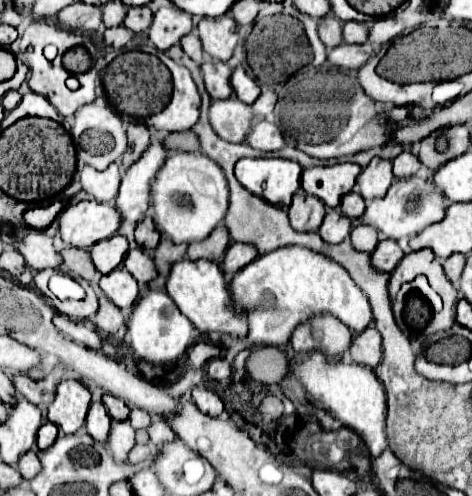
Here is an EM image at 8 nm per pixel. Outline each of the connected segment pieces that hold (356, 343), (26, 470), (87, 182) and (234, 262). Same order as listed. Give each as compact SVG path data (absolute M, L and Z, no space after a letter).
M367 326L363 332L357 332L351 340L349 354L353 362L375 368L381 358L381 334L373 326Z
M29 450L27 454L23 454L23 456L19 458L19 462L17 462L17 470L21 472L21 476L23 476L25 480L29 480L31 476L39 474L41 464L39 464L37 454L35 454L35 452L31 452L31 450Z
M109 164L109 168L103 170L103 172L99 172L91 166L85 166L81 170L83 190L89 192L99 202L107 202L107 200L115 198L119 182L121 182L121 174L119 174L117 164Z
M233 244L225 252L225 258L223 258L221 266L227 274L235 274L243 266L247 266L255 256L257 256L257 250L251 244Z

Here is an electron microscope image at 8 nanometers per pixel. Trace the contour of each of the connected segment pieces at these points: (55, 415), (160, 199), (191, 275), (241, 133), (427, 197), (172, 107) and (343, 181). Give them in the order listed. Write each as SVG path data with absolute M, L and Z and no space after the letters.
M63 380L59 386L57 386L57 392L55 392L55 400L49 404L49 420L65 434L73 434L83 422L85 422L85 414L87 414L87 408L89 408L89 402L91 402L91 394L89 390L77 382L77 380Z
M173 152L159 168L151 184L153 222L163 238L173 244L193 244L211 234L223 220L229 204L229 188L223 170L201 152Z
M181 260L173 266L169 280L167 280L167 292L173 298L173 302L179 306L179 310L199 328L207 332L217 332L217 334L235 334L235 336L245 336L247 334L247 322L243 316L235 316L233 310L229 310L231 298L225 282L225 274L215 262L199 260Z
M233 96L213 100L209 108L209 122L219 138L227 142L243 142L251 128L251 108Z
M409 176L407 180L397 180L385 198L375 198L367 204L365 212L361 218L355 218L351 224L369 224L377 228L381 240L401 240L401 238L411 238L419 234L423 228L427 228L433 222L443 220L445 214L445 198L435 190L431 180L423 180L417 176Z
M163 52L163 62L171 66L171 76L175 78L175 90L171 102L167 104L167 110L163 110L163 114L155 114L155 118L147 118L145 126L161 132L183 132L197 122L201 98L189 70L183 64L171 60L165 52Z
M357 164L307 168L301 174L301 188L307 194L313 194L319 200L323 200L327 206L335 208L335 206L339 206L341 196L351 192L359 172L361 172L361 168Z

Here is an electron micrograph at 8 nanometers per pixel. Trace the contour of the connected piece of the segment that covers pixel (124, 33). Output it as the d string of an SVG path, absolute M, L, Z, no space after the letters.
M115 26L115 28L107 28L103 32L103 42L107 46L113 46L113 48L125 48L125 44L133 38L133 32L127 30L125 26Z

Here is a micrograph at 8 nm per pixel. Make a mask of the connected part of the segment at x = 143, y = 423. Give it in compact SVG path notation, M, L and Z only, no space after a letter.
M132 409L129 414L129 421L134 429L139 430L146 429L151 423L151 418L148 413L141 409Z

